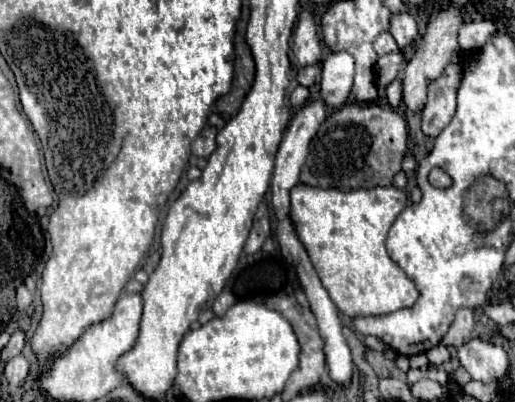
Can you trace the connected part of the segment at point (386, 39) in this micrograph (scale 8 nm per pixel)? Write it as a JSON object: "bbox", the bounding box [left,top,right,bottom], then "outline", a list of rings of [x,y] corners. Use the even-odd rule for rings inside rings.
{"bbox":[375,33,399,55],"outline":[[[381,33],[377,39],[375,39],[375,51],[377,55],[387,55],[387,53],[395,53],[399,51],[395,39],[391,33]]]}

